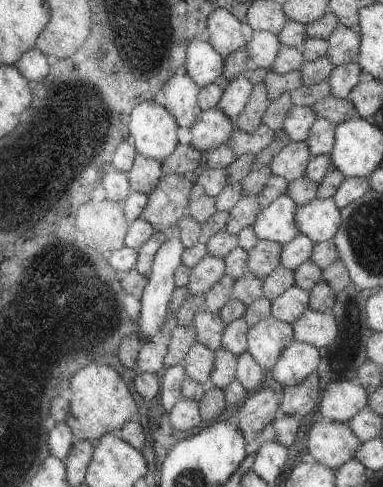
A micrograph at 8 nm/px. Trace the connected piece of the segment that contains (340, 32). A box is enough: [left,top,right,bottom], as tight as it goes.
[325,23,359,66]

